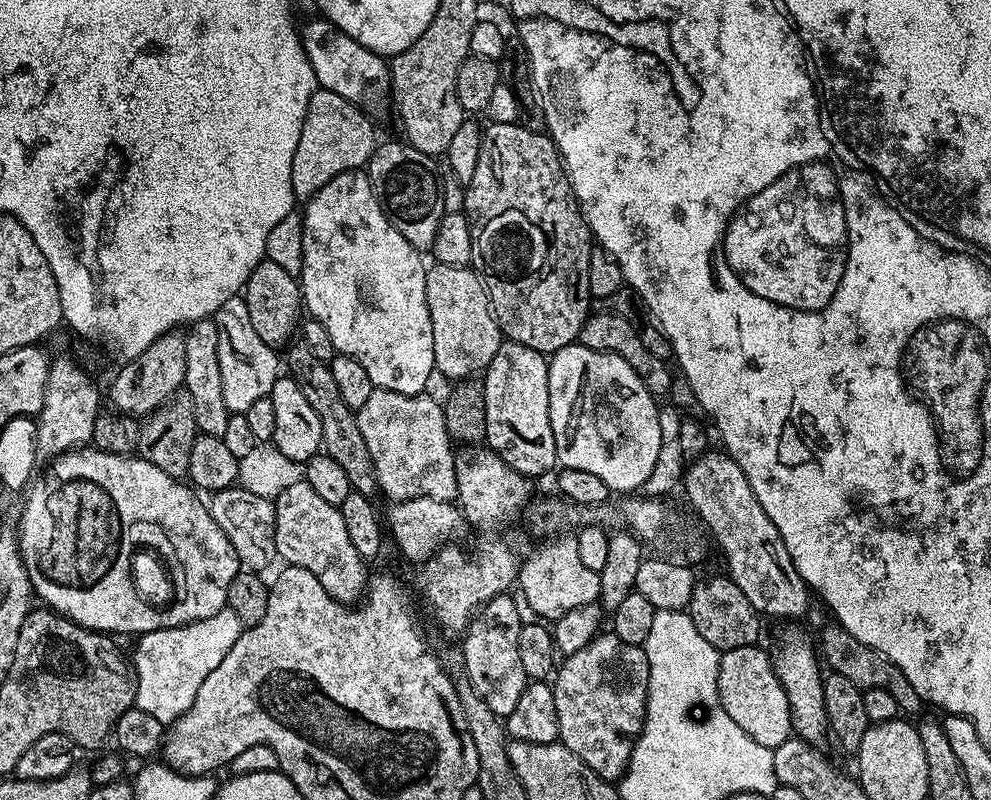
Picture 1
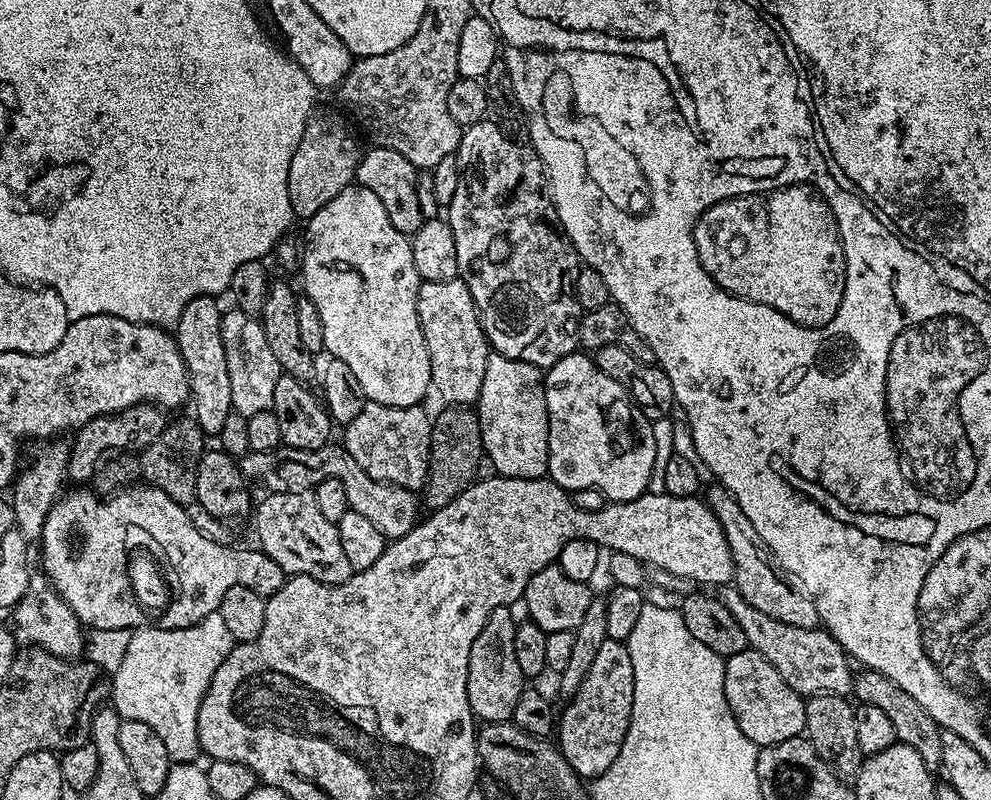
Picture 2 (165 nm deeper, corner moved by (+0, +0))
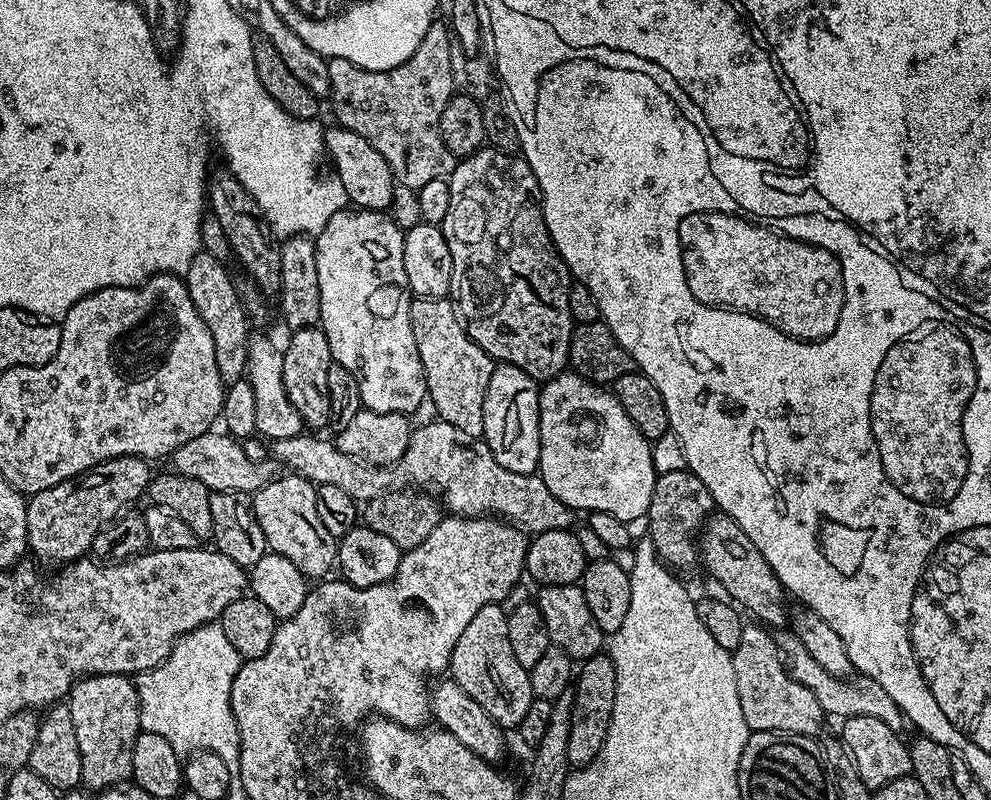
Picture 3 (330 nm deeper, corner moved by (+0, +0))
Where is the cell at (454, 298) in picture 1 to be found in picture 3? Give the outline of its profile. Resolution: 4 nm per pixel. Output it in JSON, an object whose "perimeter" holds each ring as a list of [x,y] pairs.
{"perimeter":[[[417,296],[410,306],[410,326],[414,330],[414,342],[418,342],[418,354],[424,367],[424,381],[428,387],[426,396],[436,407],[435,415],[450,426],[458,426],[462,434],[470,434],[477,438],[484,435],[484,399],[490,386],[494,361],[475,344],[468,334],[465,321],[462,319],[457,305],[451,299],[438,296]]]}

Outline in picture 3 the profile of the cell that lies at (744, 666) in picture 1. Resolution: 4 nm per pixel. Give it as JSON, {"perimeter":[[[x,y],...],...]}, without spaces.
{"perimeter":[[[745,623],[742,642],[738,642],[731,653],[734,678],[738,682],[738,702],[742,702],[742,718],[746,718],[752,732],[793,732],[815,737],[826,723],[826,714],[820,709],[818,698],[789,676],[777,641],[774,636],[772,640],[767,631],[769,629],[759,623]]]}

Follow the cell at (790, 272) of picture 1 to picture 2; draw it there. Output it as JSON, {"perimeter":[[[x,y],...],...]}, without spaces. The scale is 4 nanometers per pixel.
{"perimeter":[[[785,186],[779,190],[769,191],[767,194],[736,194],[727,200],[717,200],[697,216],[690,231],[694,238],[696,256],[704,268],[704,272],[710,274],[710,278],[720,288],[726,289],[729,294],[739,299],[753,300],[759,304],[770,306],[775,312],[782,313],[786,318],[790,318],[795,324],[800,324],[804,328],[824,328],[834,318],[834,314],[838,314],[838,306],[842,306],[842,298],[846,290],[848,259],[844,256],[844,243],[840,241],[840,231],[836,225],[832,208],[826,203],[824,197],[808,186],[805,188],[792,187]]]}

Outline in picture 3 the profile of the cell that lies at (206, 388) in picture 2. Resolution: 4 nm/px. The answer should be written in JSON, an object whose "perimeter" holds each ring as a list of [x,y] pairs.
{"perimeter":[[[202,250],[194,258],[194,262],[186,274],[186,283],[188,286],[188,296],[192,299],[192,304],[200,316],[200,320],[206,326],[206,330],[210,332],[210,338],[214,344],[214,358],[218,366],[220,383],[227,386],[245,379],[248,366],[248,337],[250,329],[248,329],[249,313],[246,311],[246,308],[246,313],[244,313],[244,308],[240,305],[240,296],[236,293],[236,288],[232,285],[232,280],[228,277],[228,272],[224,268],[227,267],[221,261],[216,260],[209,252]]]}

